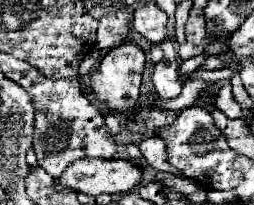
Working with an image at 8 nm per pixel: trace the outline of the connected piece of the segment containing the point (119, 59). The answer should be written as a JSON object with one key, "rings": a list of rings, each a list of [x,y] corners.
{"rings":[[[123,43],[121,47],[115,47],[103,57],[99,67],[91,73],[91,81],[89,81],[91,97],[95,97],[99,105],[103,105],[105,109],[113,113],[125,113],[125,111],[135,109],[137,99],[139,99],[139,85],[141,85],[143,69],[145,69],[145,55],[139,45]]]}

